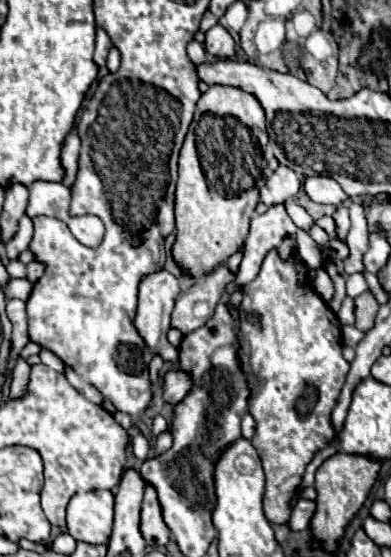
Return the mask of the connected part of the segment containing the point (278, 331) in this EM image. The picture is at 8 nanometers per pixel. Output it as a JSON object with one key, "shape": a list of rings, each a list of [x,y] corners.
{"shape":[[[270,250],[262,262],[262,268],[254,282],[244,286],[244,298],[240,304],[246,316],[240,318],[240,346],[248,352],[250,362],[250,402],[248,412],[256,420],[256,436],[252,446],[258,450],[262,466],[266,466],[266,492],[264,492],[264,514],[272,524],[286,524],[290,518],[290,500],[302,484],[304,470],[314,454],[328,446],[334,438],[330,430],[330,414],[342,382],[346,380],[350,364],[342,356],[342,332],[336,314],[328,304],[308,286],[298,284],[298,272],[302,268],[294,260],[280,260],[276,250]]]}

